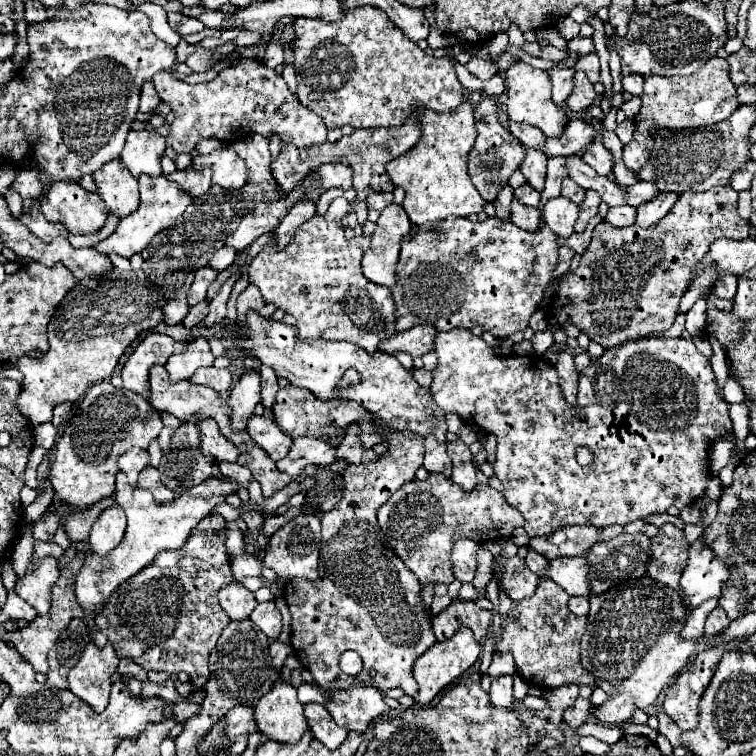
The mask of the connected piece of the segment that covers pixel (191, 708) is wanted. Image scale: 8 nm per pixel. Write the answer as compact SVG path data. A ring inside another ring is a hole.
M185 698L181 702L175 702L171 706L171 712L173 712L177 724L185 724L191 716L199 714L199 710L201 710L201 704L193 704L193 702L189 702L189 698Z

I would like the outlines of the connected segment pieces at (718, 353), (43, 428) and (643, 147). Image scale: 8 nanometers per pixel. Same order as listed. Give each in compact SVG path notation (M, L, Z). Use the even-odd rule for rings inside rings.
M708 336L707 339L710 345L713 346L713 358L711 358L711 364L713 364L715 376L719 376L719 386L725 386L727 376L729 376L729 368L727 368L725 350L723 350L719 342L717 342L713 336Z
M39 424L35 428L35 444L37 446L43 446L49 450L49 448L53 448L55 438L57 438L57 428L53 424Z
M711 58L707 64L703 64L695 74L691 76L651 76L645 80L645 88L641 94L641 112L635 118L635 134L633 140L623 148L623 160L625 166L633 172L639 170L651 156L653 128L699 128L717 124L721 120L727 120L737 108L737 92L727 72L727 60L723 58Z

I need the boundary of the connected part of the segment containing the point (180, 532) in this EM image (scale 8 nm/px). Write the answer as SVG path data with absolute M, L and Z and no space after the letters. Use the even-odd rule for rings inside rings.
M119 472L117 474L115 496L117 496L117 504L127 514L125 538L107 556L97 556L93 552L87 552L87 560L85 560L85 564L79 570L77 580L75 580L77 602L83 606L85 614L89 616L89 626L93 624L93 610L97 610L101 604L105 604L107 598L113 594L113 590L117 590L117 586L121 582L131 578L135 572L143 570L159 552L163 552L163 550L177 550L179 546L183 546L187 542L191 530L205 516L209 516L211 510L217 504L225 502L225 498L229 494L233 494L233 492L235 492L235 488L231 486L231 482L227 482L223 478L217 478L217 476L209 476L203 484L187 488L187 490L179 492L173 502L159 506L159 504L153 502L153 498L151 498L151 494L147 490L131 486L125 480L125 474Z

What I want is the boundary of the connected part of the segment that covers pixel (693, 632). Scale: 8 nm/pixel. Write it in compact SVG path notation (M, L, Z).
M707 600L707 602L703 602L701 606L697 606L695 610L691 610L691 614L689 614L683 630L679 632L679 636L681 636L683 640L699 640L699 638L703 638L705 620L707 620L707 616L711 614L711 610L713 610L715 606L719 606L719 600Z

